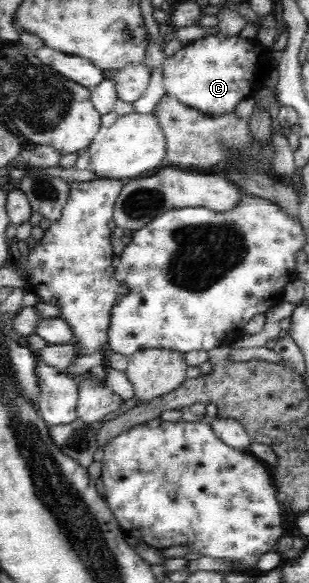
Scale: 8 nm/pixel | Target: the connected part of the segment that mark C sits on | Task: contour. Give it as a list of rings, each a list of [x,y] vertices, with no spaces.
[[[207,37],[183,47],[175,57],[167,57],[162,69],[164,89],[187,107],[217,119],[229,115],[237,104],[252,98],[265,86],[269,73],[274,70],[269,54],[270,49],[261,46],[257,39]]]

